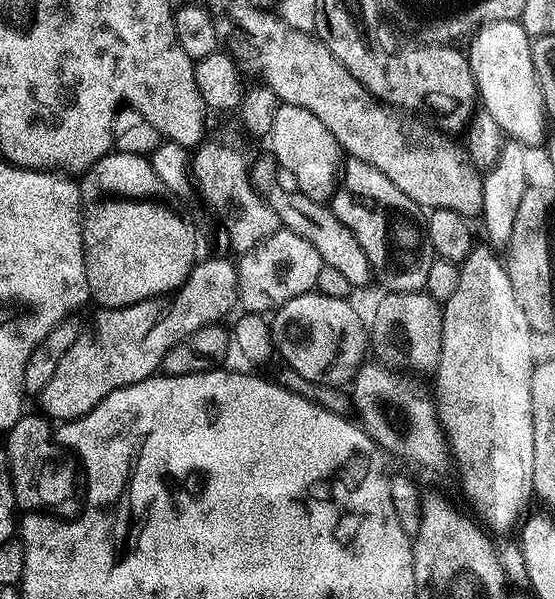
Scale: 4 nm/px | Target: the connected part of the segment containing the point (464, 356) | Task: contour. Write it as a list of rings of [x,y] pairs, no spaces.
[[[477,243],[460,265],[454,295],[442,305],[442,358],[434,369],[434,399],[446,429],[450,452],[460,466],[464,492],[481,518],[496,532],[508,532],[517,525],[520,510],[533,497],[534,418],[530,410],[530,382],[533,330],[524,323],[513,300],[514,289],[495,247]]]

